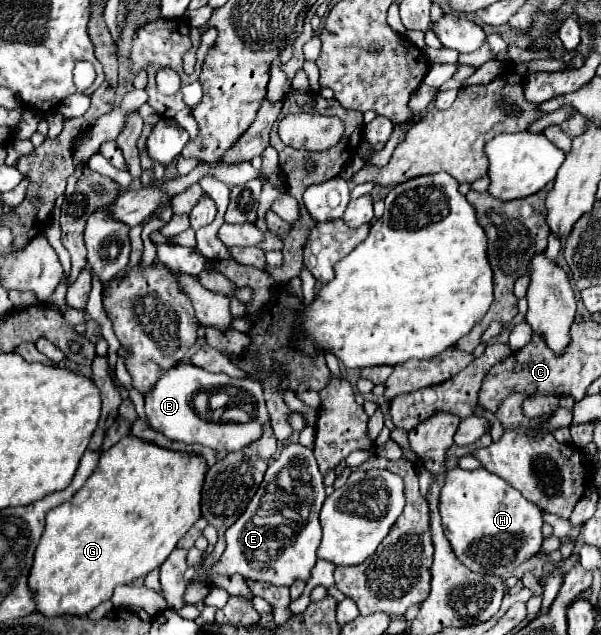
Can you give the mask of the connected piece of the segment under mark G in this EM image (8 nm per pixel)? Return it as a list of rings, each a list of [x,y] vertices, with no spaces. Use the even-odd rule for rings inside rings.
[[[124,436],[110,450],[102,452],[98,468],[68,502],[46,514],[46,528],[34,552],[28,588],[34,594],[36,610],[42,616],[84,616],[98,604],[112,598],[118,584],[132,584],[158,568],[176,548],[178,540],[200,518],[200,490],[206,462],[196,454],[172,452],[144,442],[136,436]]]

